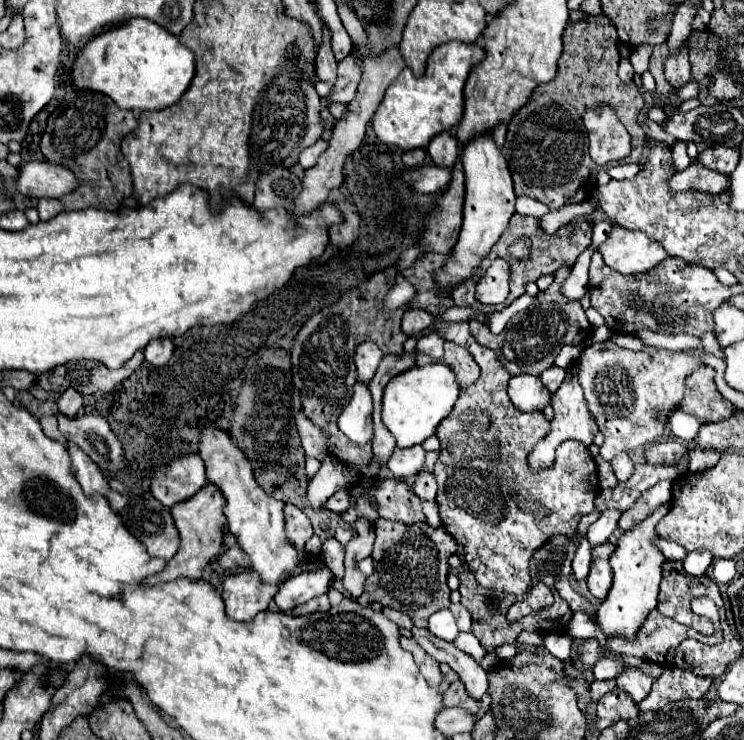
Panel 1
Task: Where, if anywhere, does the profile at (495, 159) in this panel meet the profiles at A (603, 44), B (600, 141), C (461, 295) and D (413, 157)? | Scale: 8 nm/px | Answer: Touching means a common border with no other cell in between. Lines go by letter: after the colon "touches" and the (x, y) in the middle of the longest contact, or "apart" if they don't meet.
A: touches (509, 170)
B: apart
C: touches (460, 281)
D: apart

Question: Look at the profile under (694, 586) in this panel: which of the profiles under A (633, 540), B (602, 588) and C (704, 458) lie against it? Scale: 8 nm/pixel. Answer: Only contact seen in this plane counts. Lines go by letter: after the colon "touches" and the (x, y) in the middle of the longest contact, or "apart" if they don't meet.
A: touches (659, 583)
B: apart
C: apart

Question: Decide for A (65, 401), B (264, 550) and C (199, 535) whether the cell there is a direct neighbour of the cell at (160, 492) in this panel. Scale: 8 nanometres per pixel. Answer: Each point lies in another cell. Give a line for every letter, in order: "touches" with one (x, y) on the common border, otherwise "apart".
A: apart
B: touches (204, 466)
C: touches (190, 497)

